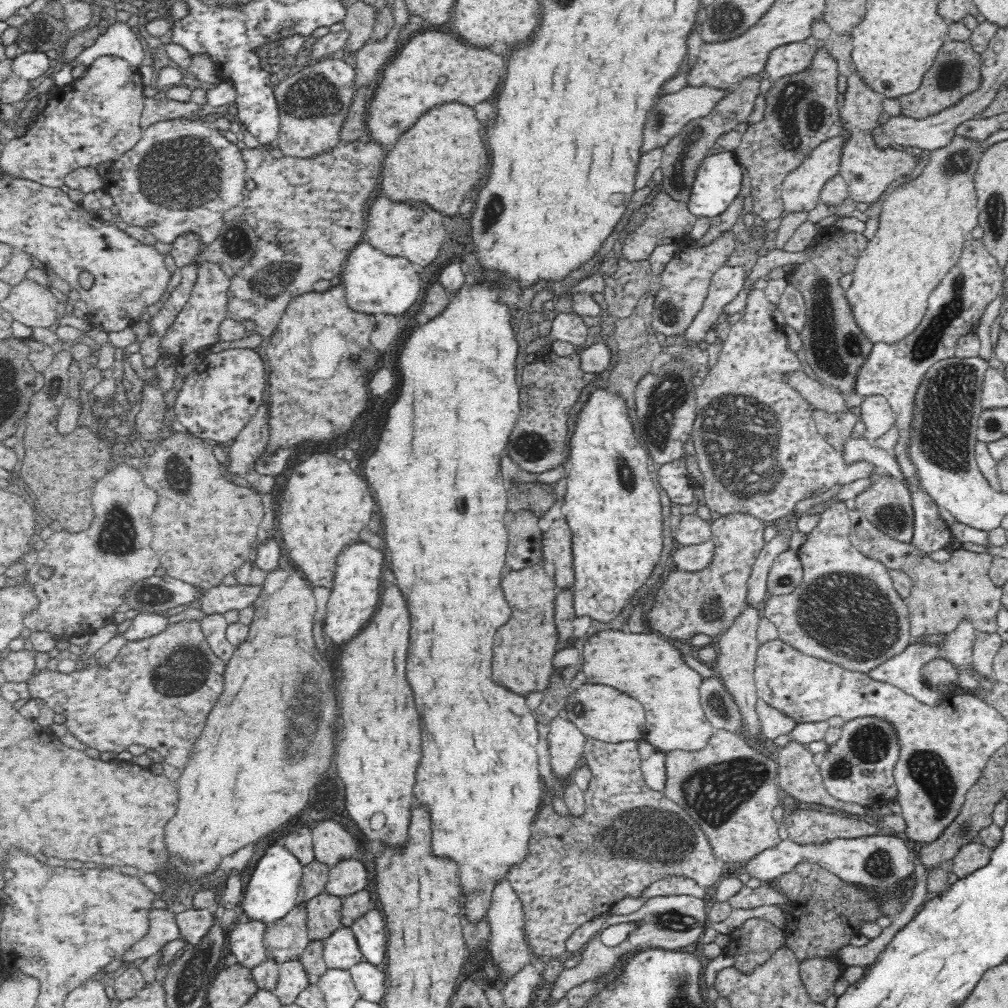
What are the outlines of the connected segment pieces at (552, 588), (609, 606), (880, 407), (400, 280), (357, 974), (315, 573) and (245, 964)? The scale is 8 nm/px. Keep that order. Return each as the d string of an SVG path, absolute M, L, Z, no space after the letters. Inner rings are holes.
M541 564L510 572L506 578L502 578L502 590L512 608L512 620L496 634L492 680L496 686L508 688L524 698L536 692L545 693L551 684L550 676L556 671L555 656L561 647L555 624L558 587Z
M596 387L595 390L590 392L590 396L586 401L586 404L580 413L578 414L578 420L576 421L576 428L570 440L570 460L569 467L566 470L566 494L564 496L564 504L561 506L561 510L565 515L570 529L572 529L572 550L573 550L573 568L575 571L575 582L572 587L574 594L574 608L576 608L576 616L588 616L596 623L606 624L612 622L614 618L618 618L618 614L632 604L636 592L648 582L648 578L654 574L654 568L658 566L660 558L662 558L662 552L664 552L664 516L662 516L662 502L660 502L660 492L652 480L650 470L648 469L648 460L650 458L647 449L642 444L641 440L634 435L634 429L628 418L628 409L626 407L626 401L622 396L611 391L609 388L602 389L602 387Z
M885 396L866 397L861 403L860 412L866 428L862 437L868 440L882 436L894 426L895 414Z
M358 244L352 250L352 256L348 256L348 264L342 267L340 286L354 312L400 316L420 298L422 282L418 273L419 269L406 258L386 256L376 248L370 248L369 244Z
M363 961L352 966L349 972L360 998L366 1002L380 1004L387 986L387 977L384 971L369 962Z
M312 454L308 460L304 460L302 464L298 464L292 470L292 474L286 482L286 490L282 492L282 500L278 506L278 532L280 532L280 536L278 536L278 532L275 534L284 544L284 554L290 556L291 564L294 562L294 566L298 566L297 570L304 574L306 582L312 588L321 586L332 591L338 554L346 546L358 542L358 534L368 524L374 508L376 508L376 504L374 504L374 498L372 498L372 492L370 492L366 480L362 480L348 466L348 462L336 460L330 454Z
M254 920L237 922L232 932L227 934L228 950L242 968L252 970L268 959L263 943L266 927L266 924Z

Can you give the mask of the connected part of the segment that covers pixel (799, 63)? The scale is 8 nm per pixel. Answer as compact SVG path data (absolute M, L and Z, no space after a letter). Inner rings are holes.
M802 41L776 48L771 52L766 64L770 81L774 82L786 76L804 73L810 68L815 52L816 50Z

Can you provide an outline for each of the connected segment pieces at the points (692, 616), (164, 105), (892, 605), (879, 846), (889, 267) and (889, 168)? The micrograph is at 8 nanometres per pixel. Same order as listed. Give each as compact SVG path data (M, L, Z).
M731 512L725 515L716 515L711 521L711 527L712 541L715 544L715 556L710 566L698 573L674 570L674 572L670 572L662 587L657 589L654 605L646 613L644 621L646 627L658 637L689 641L695 634L702 633L711 637L722 634L732 626L734 618L748 604L748 582L756 559L762 553L762 548L766 546L766 540L764 540L766 521L754 517L752 514Z
M195 88L191 92L191 102L188 103L172 101L167 97L164 100L148 100L142 112L142 130L156 122L187 118L191 114L194 115L194 112L200 112L199 105L207 103L207 91Z
M836 502L821 513L820 524L818 524L812 532L808 533L808 540L796 551L799 554L803 567L803 582L791 594L785 596L769 596L761 608L762 616L768 618L768 620L777 627L779 639L793 646L797 651L803 652L808 656L819 658L820 660L836 663L846 670L867 674L867 672L870 672L873 668L876 668L876 666L880 666L880 664L884 664L886 660L890 660L893 656L900 654L910 645L910 622L907 603L894 589L893 581L889 574L890 570L882 564L882 562L859 552L855 545L852 544L851 534L853 528L849 511L844 502Z
M872 835L861 837L833 838L834 840L821 841L820 844L796 844L788 838L781 841L775 848L762 852L750 863L742 866L752 878L758 880L774 881L780 875L794 870L795 866L810 862L817 864L838 875L849 883L868 885L880 895L880 907L886 916L895 916L904 904L910 900L909 896L901 896L899 882L914 872L912 863L913 854L909 846L894 835Z
M956 135L951 144L931 152L922 174L894 189L882 202L879 228L859 254L852 284L845 297L853 322L870 343L898 344L920 326L928 310L928 296L960 260L965 240L979 224L979 208L973 181L980 155L980 144Z
M856 72L848 76L848 88L844 94L845 102L842 102L840 110L840 123L844 135L844 146L840 150L839 175L847 182L849 194L856 203L880 202L880 196L886 192L886 188L904 178L910 176L912 170L918 166L920 160L909 150L896 150L898 146L889 145L888 148L879 148L875 142L874 131L882 126L880 116L884 114L884 96L870 91Z

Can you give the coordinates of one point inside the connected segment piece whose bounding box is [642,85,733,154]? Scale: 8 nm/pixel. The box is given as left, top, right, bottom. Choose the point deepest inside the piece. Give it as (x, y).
(675, 111)

